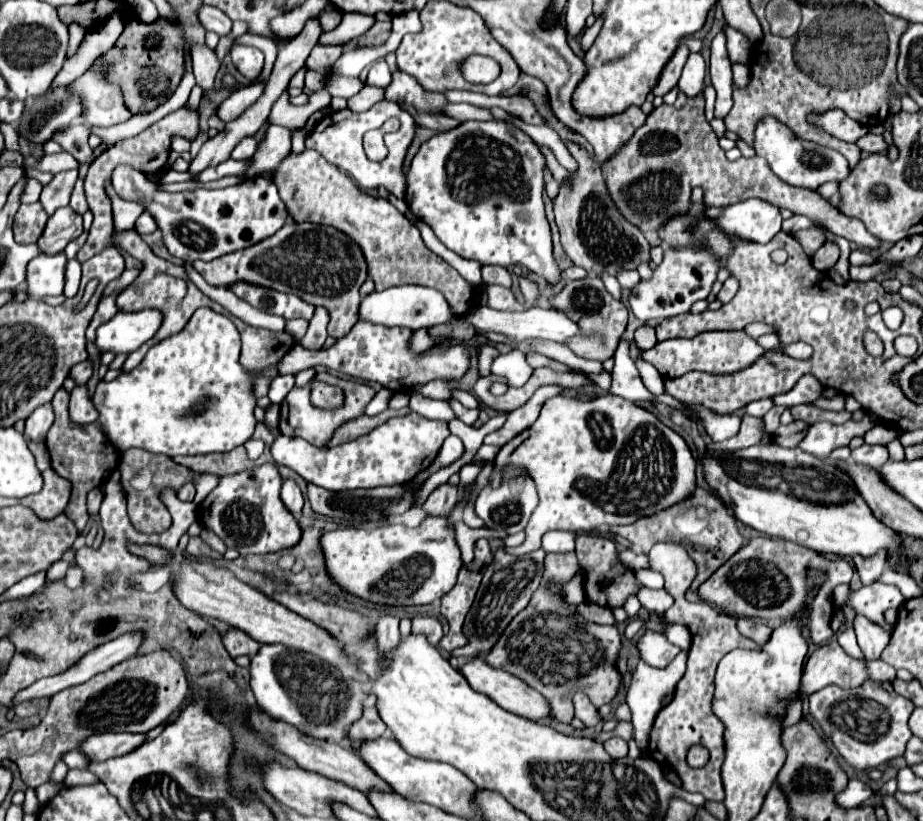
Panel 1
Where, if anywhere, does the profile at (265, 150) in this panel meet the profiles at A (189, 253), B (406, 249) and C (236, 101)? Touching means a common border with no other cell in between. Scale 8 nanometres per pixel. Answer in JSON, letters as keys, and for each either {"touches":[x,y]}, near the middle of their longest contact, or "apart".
{"A":{"touches":[244,179]},"B":{"touches":[280,160]},"C":"apart"}

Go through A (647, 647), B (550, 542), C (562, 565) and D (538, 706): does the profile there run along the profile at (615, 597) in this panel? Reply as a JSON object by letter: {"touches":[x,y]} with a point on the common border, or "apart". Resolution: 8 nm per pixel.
{"A":"apart","B":{"touches":[574,543]},"C":{"touches":[577,560]},"D":"apart"}

